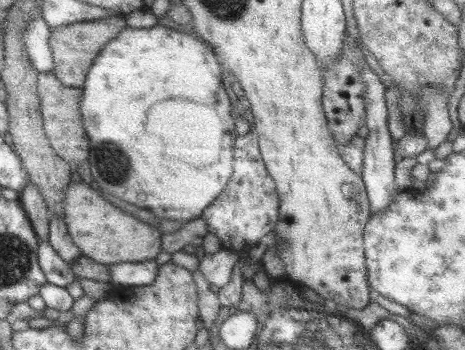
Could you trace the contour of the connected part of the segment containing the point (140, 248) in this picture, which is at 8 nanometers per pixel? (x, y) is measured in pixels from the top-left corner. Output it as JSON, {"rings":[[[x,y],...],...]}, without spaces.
{"rings":[[[70,183],[63,198],[63,221],[72,243],[77,245],[81,256],[95,263],[113,265],[121,262],[137,263],[154,260],[161,253],[162,232],[154,225],[140,223],[132,215],[122,213],[114,205],[106,203],[86,183]]]}

